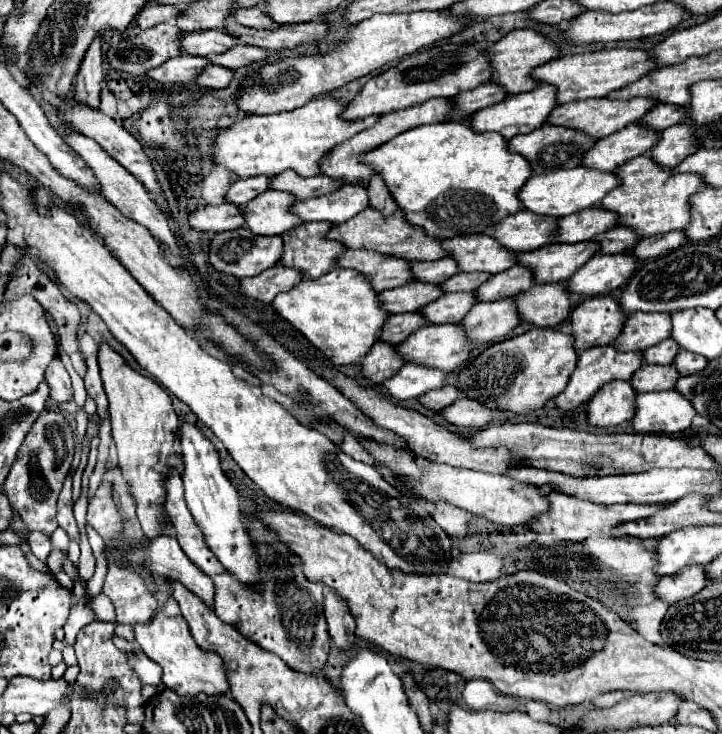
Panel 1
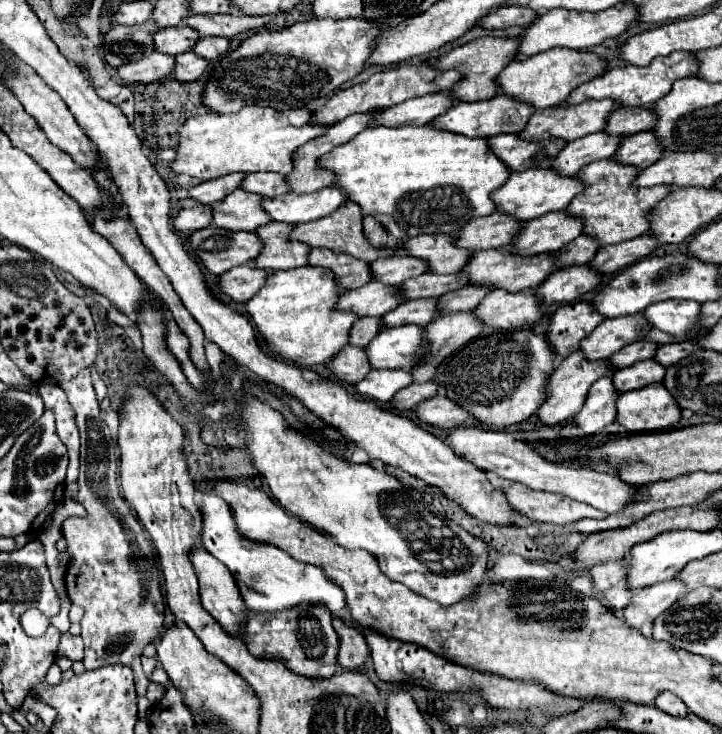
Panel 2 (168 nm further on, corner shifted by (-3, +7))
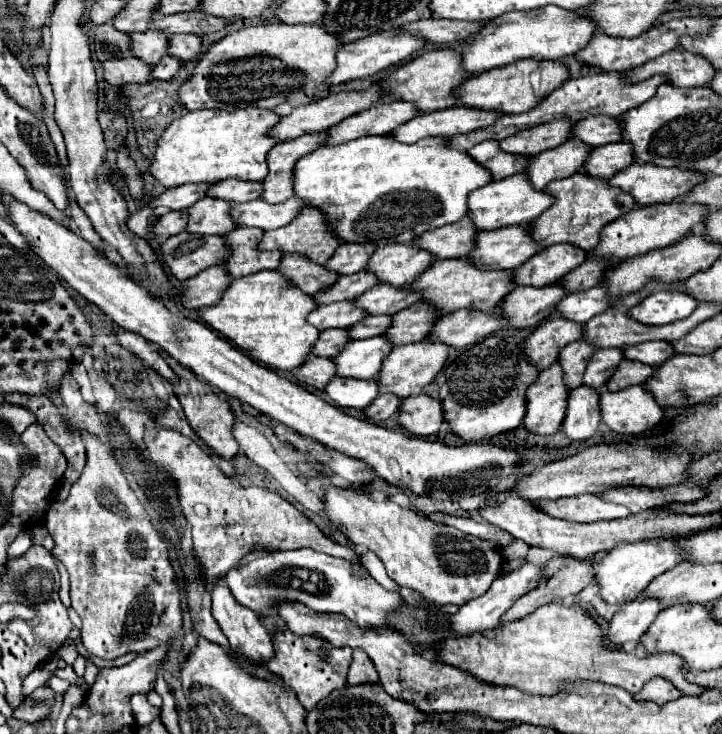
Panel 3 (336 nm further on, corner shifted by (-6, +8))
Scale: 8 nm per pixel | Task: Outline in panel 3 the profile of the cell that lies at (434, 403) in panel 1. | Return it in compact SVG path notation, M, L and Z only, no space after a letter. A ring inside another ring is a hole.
M380 394L376 396L376 400L372 400L366 408L364 408L364 414L366 418L374 420L374 422L382 422L382 420L388 420L392 414L396 414L396 410L400 408L400 398L392 396L392 394Z

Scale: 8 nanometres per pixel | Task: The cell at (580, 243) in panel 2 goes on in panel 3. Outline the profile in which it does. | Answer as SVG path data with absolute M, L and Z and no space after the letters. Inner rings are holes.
M556 244L552 248L544 248L526 260L520 268L512 270L512 282L516 286L548 286L558 282L564 274L580 266L586 258L576 246L570 244Z

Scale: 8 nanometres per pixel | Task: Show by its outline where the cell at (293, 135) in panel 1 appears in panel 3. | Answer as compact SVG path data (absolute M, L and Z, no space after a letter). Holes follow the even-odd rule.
M242 108L234 112L198 110L176 118L156 142L150 174L164 186L174 188L188 182L220 182L226 178L260 182L268 174L266 154L278 142L268 138L268 130L280 120L272 110Z

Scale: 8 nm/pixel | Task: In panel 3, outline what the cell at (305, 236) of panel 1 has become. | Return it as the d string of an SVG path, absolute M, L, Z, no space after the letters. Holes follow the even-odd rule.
M234 228L230 234L224 234L224 244L230 250L230 256L224 260L224 270L232 278L242 278L248 274L256 274L260 270L274 270L282 258L282 254L268 254L256 250L256 242L260 242L262 230Z

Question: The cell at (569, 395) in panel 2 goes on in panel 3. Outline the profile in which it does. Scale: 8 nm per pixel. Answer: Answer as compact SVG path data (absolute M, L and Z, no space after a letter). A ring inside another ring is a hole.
M552 364L540 372L526 390L526 414L522 426L534 434L556 434L564 422L564 408L568 398L564 374L560 364Z

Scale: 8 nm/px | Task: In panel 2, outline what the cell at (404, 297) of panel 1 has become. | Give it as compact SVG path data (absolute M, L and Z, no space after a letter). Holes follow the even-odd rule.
M373 281L361 289L341 293L339 307L345 311L363 315L363 317L367 317L367 315L381 317L381 315L393 311L403 301L405 301L405 297L399 293L397 287Z

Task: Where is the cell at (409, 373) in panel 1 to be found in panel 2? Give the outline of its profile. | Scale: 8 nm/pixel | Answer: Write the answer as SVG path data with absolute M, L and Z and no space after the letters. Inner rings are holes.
M373 369L355 387L367 399L391 401L397 391L409 387L411 383L413 383L411 371L405 371L405 369Z

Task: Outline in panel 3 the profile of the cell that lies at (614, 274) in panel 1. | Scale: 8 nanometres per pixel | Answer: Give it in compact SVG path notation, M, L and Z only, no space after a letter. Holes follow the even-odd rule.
M550 284L542 288L514 286L496 310L500 316L506 318L506 326L510 328L536 328L554 312L556 304L564 296L568 296L568 292L560 284Z

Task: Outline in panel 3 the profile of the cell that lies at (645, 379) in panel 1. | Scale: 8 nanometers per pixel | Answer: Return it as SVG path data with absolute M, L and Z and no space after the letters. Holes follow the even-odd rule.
M624 360L616 366L614 374L608 378L606 388L612 392L624 390L624 388L634 386L634 384L644 384L650 376L652 376L652 366L640 364L634 360Z

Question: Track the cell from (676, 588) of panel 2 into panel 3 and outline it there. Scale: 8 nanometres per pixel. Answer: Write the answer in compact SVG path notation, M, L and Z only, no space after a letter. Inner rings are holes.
M636 598L634 602L624 604L610 620L606 638L614 648L630 646L640 640L640 634L648 630L656 614L662 610L660 602L650 598Z

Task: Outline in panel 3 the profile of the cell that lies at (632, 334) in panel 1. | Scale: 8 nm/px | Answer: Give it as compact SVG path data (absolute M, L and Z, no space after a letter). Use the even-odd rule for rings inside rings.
M584 340L570 342L568 346L564 346L564 350L560 350L556 362L562 366L566 388L578 388L582 384L584 368L586 368L588 358L592 356L594 350L596 348Z

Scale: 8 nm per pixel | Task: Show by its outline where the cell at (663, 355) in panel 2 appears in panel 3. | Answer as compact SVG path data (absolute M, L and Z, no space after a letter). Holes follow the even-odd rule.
M656 340L644 342L644 344L634 344L634 346L622 346L620 350L622 350L624 358L638 360L648 366L660 366L660 362L674 356L674 350L668 342L656 342Z

